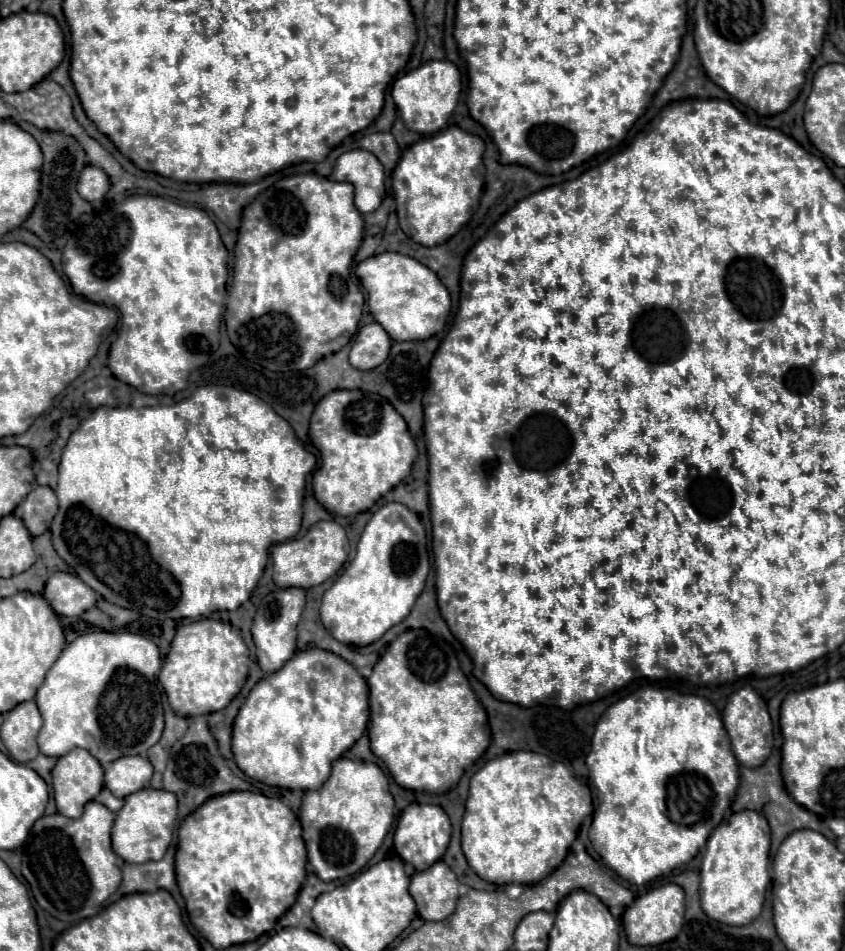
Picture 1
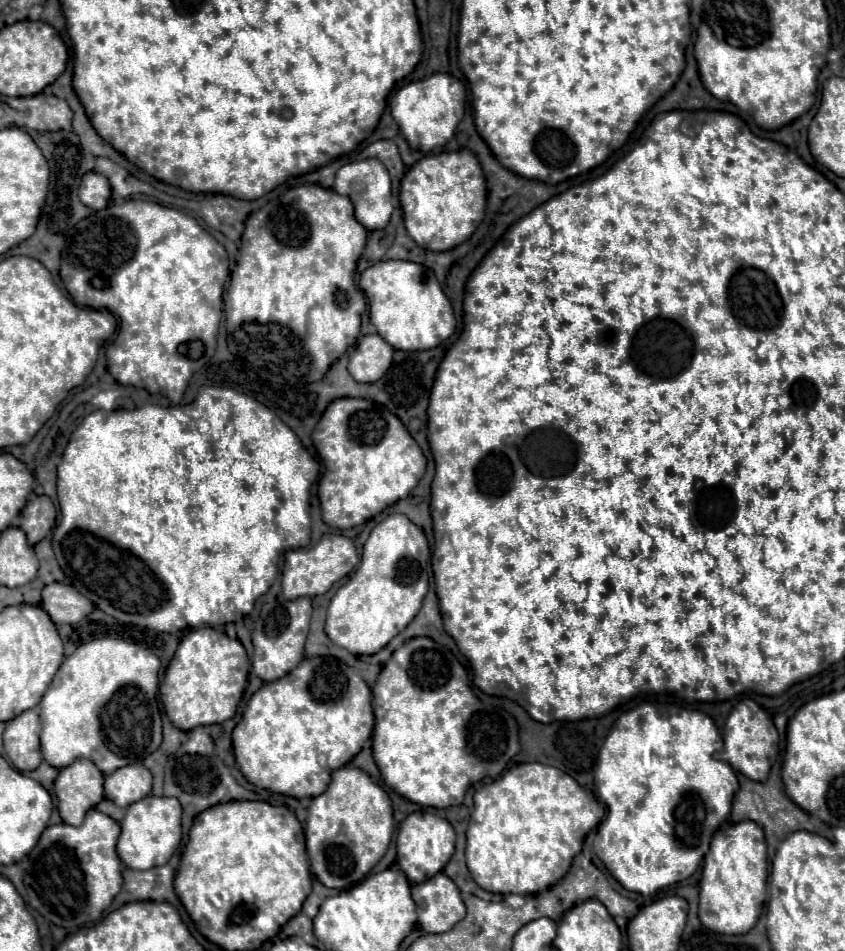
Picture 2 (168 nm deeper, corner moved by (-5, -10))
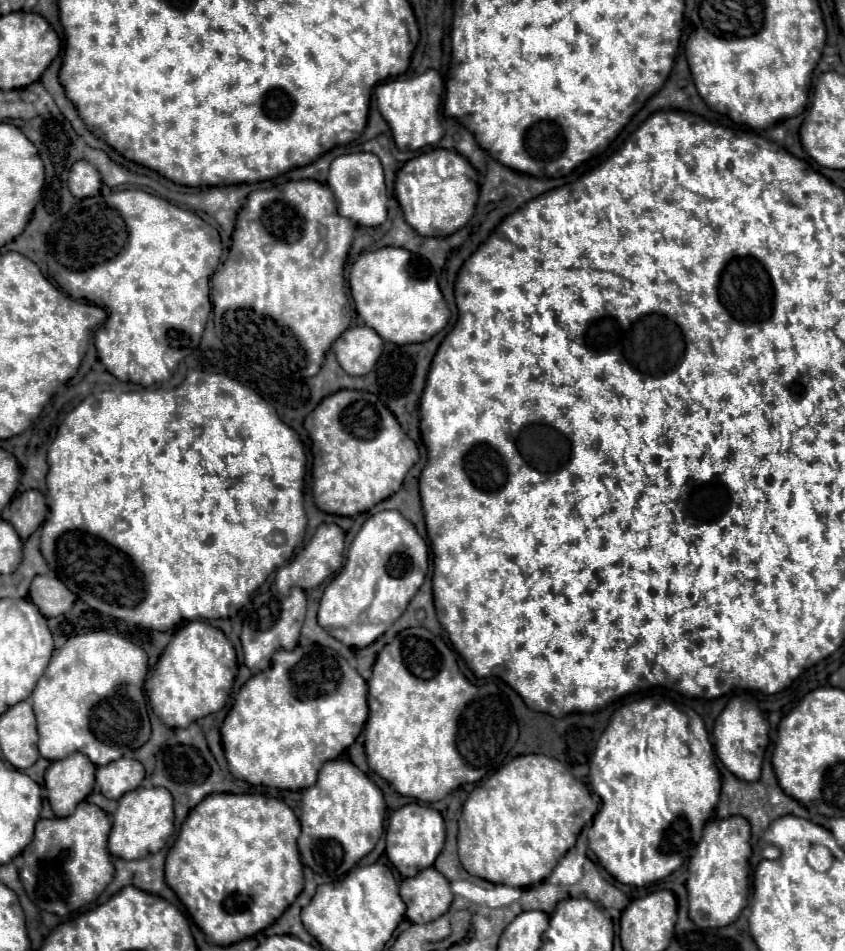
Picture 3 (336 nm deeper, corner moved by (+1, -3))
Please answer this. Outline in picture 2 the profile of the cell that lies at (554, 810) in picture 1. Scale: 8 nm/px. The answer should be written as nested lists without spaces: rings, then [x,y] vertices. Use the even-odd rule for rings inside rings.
[[[520,763],[492,783],[478,785],[474,793],[474,813],[466,831],[466,863],[472,879],[482,889],[502,895],[526,895],[548,889],[566,875],[574,855],[582,849],[586,833],[597,827],[604,815],[606,809],[594,793],[580,787],[568,773],[542,763]]]

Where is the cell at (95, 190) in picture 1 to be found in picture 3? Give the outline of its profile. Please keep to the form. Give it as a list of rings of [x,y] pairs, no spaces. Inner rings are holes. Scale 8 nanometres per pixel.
[[[80,160],[70,168],[70,176],[68,176],[68,188],[76,198],[90,198],[90,196],[98,196],[100,194],[100,174],[98,170],[86,162]]]

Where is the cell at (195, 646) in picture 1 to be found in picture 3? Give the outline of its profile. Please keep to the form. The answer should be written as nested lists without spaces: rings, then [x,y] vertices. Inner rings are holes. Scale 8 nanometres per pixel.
[[[186,622],[162,652],[152,676],[146,680],[146,694],[156,716],[170,728],[186,728],[194,720],[222,710],[232,692],[238,672],[236,650],[220,628],[208,622]]]

